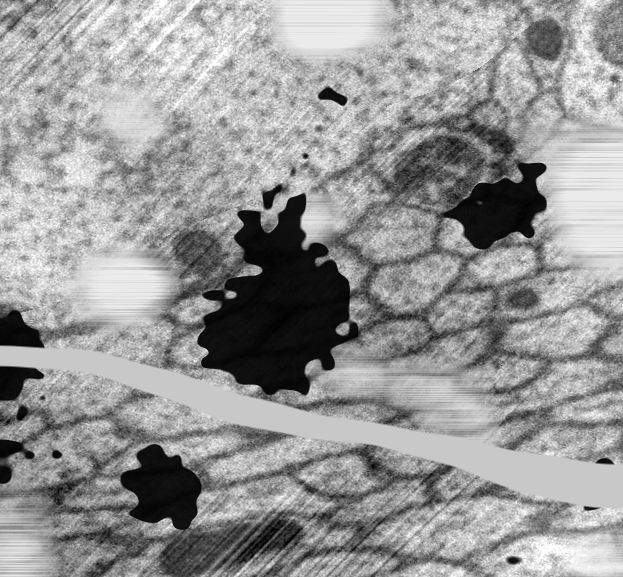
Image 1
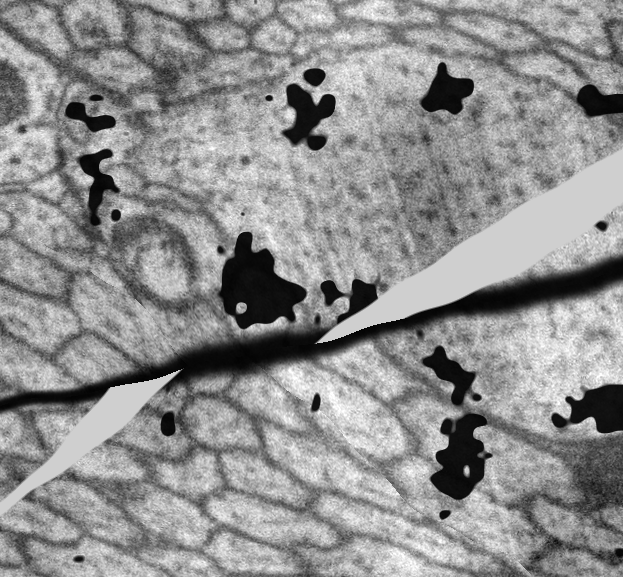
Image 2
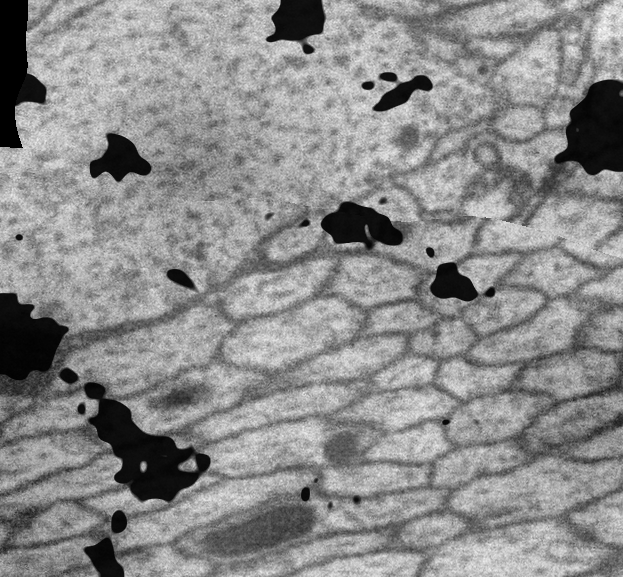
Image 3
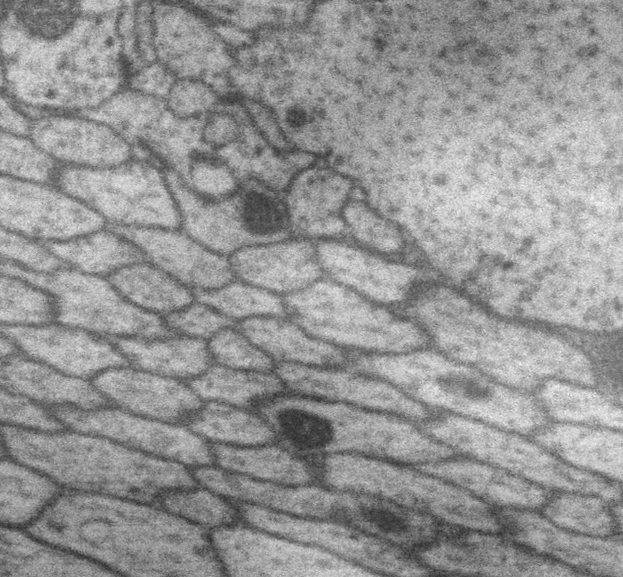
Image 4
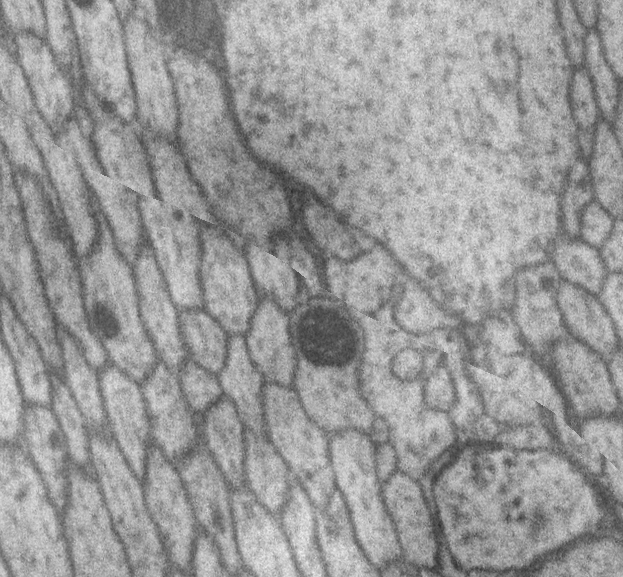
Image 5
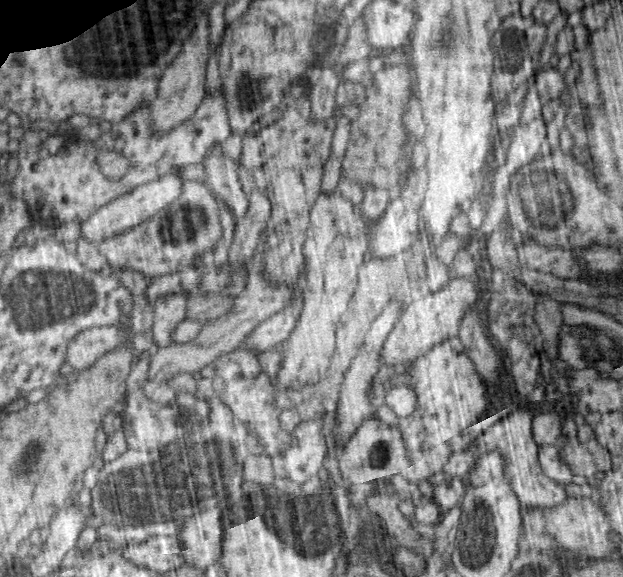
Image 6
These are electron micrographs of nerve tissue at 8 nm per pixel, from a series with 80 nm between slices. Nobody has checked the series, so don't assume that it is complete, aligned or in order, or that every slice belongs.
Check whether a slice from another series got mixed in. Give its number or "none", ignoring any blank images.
6

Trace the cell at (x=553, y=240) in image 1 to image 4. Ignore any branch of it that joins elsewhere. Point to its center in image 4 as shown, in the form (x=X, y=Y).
(x=41, y=212)

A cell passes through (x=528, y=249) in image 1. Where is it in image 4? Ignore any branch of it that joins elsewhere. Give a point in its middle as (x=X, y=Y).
(x=103, y=253)

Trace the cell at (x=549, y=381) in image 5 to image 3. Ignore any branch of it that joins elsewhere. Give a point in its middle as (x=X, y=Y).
(x=531, y=77)

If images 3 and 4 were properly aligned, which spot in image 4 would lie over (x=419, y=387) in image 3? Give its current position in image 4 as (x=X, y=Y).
(x=244, y=373)

